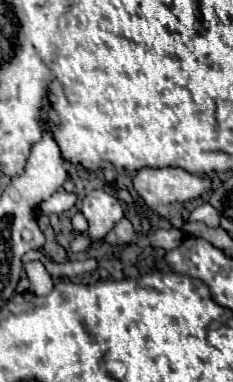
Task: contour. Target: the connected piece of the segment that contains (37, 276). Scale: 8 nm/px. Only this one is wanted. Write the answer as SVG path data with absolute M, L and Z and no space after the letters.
M33 260L29 264L25 264L25 274L29 278L29 292L33 294L49 294L49 290L53 290L53 280L47 272L47 268L43 266L43 262Z

